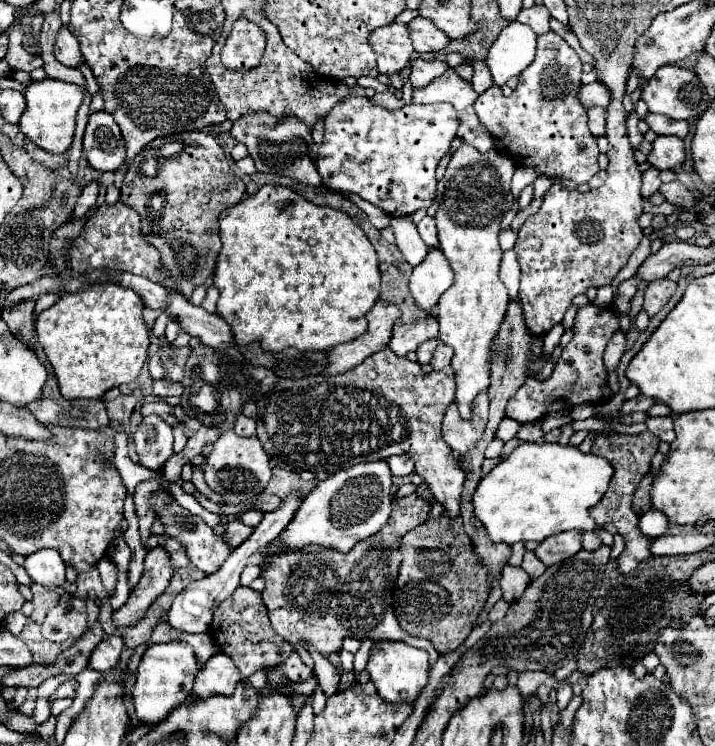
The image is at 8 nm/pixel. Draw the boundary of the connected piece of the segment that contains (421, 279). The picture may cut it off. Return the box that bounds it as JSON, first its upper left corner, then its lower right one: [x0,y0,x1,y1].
[409,249,453,311]

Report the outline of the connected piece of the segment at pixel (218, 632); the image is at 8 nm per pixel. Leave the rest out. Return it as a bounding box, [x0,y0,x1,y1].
[209,587,293,679]

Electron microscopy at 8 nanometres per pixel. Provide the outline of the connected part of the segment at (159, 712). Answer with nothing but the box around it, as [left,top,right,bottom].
[131,641,197,725]

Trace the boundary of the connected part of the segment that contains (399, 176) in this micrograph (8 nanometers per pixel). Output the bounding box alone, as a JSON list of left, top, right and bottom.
[319,95,457,217]

